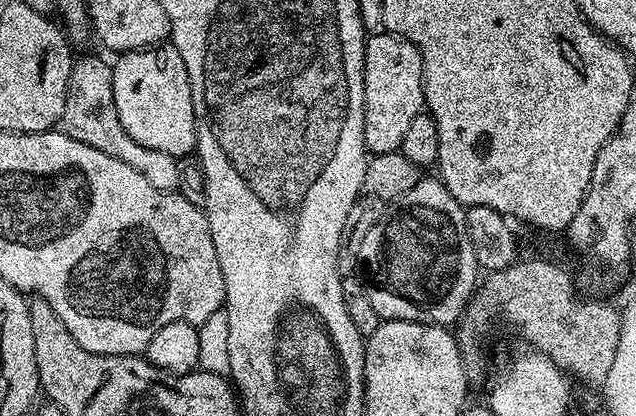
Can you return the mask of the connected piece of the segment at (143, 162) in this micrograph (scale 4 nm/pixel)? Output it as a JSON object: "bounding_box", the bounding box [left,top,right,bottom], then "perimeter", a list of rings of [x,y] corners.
{"bounding_box":[62,57,177,192],"perimeter":[[[77,57],[73,61],[66,88],[66,108],[62,119],[62,130],[74,140],[82,144],[90,144],[90,148],[98,148],[98,152],[106,152],[106,156],[114,156],[114,160],[122,160],[122,164],[130,164],[130,168],[146,176],[146,180],[150,180],[154,188],[169,192],[176,190],[177,158],[166,152],[154,152],[154,148],[140,146],[130,136],[130,132],[122,128],[122,120],[118,120],[118,108],[114,108],[112,66],[104,63],[102,59]]]}

